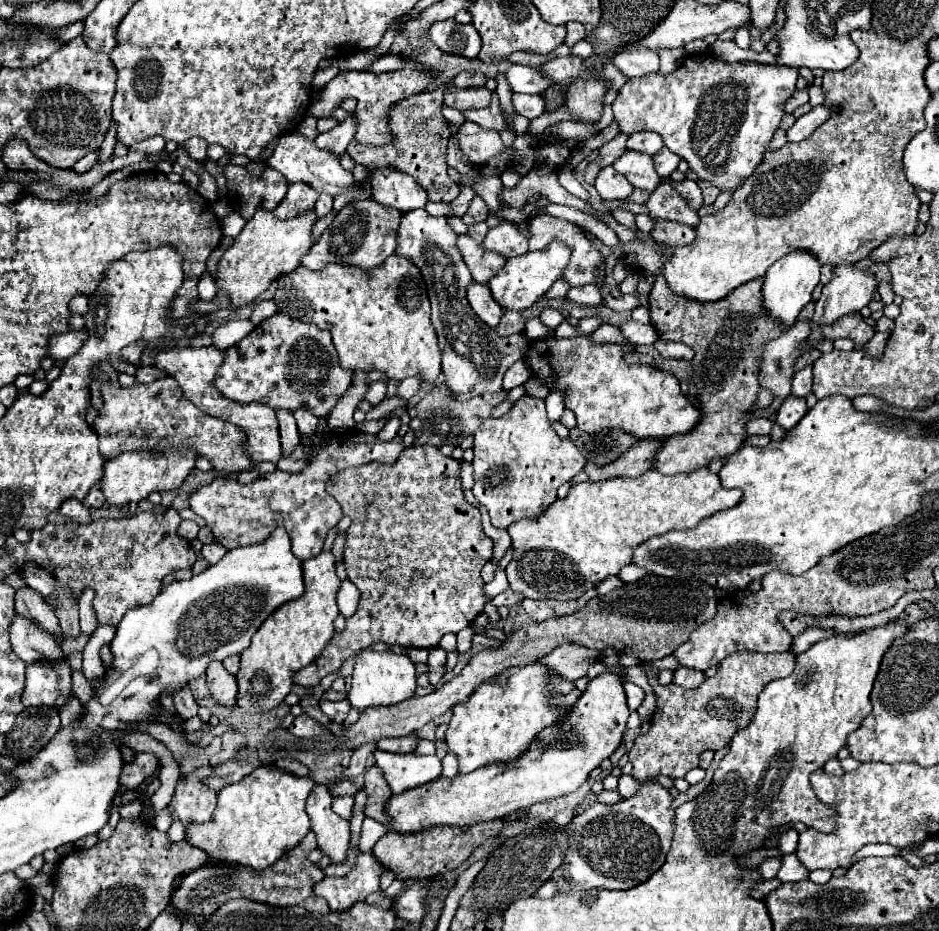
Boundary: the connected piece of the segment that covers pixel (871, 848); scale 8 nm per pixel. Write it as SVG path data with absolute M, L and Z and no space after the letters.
M868 844L861 848L852 860L853 864L869 856L872 857L888 857L888 856L898 856L900 854L900 849L893 847L889 844Z

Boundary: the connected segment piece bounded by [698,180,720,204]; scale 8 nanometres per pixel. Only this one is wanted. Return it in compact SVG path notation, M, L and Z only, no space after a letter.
M698 180L698 186L700 186L702 194L704 194L704 202L706 202L706 204L712 204L712 202L716 200L716 196L720 194L720 188L716 188L714 184L708 184L708 182L704 182L704 180Z

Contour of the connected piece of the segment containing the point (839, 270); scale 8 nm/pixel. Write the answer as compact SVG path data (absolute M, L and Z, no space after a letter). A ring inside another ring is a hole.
M856 264L836 266L830 284L822 288L822 296L816 302L812 322L824 326L844 314L862 310L872 300L876 286L876 276L864 268L858 268Z

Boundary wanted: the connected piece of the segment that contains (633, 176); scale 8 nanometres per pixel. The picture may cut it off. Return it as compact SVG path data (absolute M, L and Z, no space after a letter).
M624 150L624 154L612 164L616 172L624 174L634 188L642 188L648 192L654 192L658 186L660 176L654 170L652 156L644 152L634 152L634 150Z

